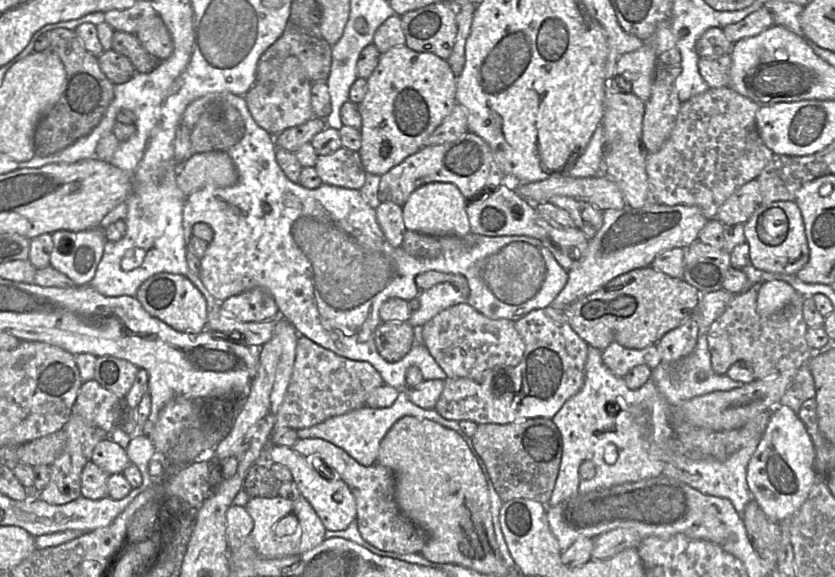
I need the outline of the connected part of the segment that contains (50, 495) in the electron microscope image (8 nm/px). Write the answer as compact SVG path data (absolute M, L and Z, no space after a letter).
M71 414L63 428L66 434L66 444L61 454L49 466L51 470L48 485L38 494L38 499L51 505L64 505L81 496L81 472L84 466L91 462L95 446L109 437L101 428L87 424L80 416Z

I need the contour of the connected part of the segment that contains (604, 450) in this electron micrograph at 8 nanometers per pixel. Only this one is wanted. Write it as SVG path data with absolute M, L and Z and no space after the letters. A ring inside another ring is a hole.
M588 348L585 363L585 380L582 388L563 404L551 420L561 434L563 455L558 477L546 506L555 506L578 493L589 493L655 477L672 478L702 493L726 498L731 501L739 514L743 513L747 503L753 499L746 481L747 466L761 438L753 438L725 461L717 461L711 458L691 458L676 452L674 429L671 426L671 406L658 390L653 380L649 379L636 390L629 389L623 377L614 375L606 367L602 360L602 351L597 348ZM585 460L592 461L596 468L596 474L590 480L581 480L579 477L579 467Z

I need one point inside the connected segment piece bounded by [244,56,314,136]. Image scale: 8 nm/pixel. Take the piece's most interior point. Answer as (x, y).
(288, 104)

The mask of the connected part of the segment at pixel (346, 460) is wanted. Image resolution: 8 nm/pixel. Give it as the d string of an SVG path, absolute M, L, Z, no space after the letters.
M298 439L292 449L312 463L325 464L326 469L346 483L356 500L356 522L366 542L382 551L421 552L427 541L426 534L400 511L395 500L394 475L389 468L378 462L365 467L343 449L322 439Z

